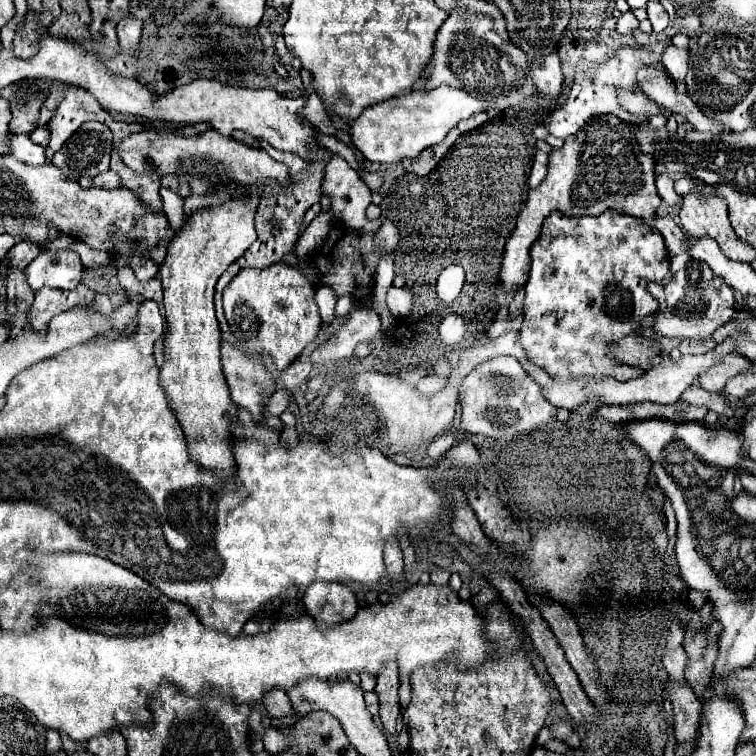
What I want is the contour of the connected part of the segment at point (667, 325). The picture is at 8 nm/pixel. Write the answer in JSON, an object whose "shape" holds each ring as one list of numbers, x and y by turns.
{"shape":[[690,260,680,272,674,274,672,282,664,286,666,290,666,310,656,314,654,330,662,336,678,336,678,338,708,338,716,328,724,326,734,314,734,294,732,288,716,276,706,262]]}

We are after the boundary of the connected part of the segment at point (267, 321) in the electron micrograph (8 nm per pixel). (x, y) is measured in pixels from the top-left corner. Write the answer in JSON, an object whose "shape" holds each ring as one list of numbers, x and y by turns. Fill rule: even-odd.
{"shape":[[284,262,270,268,244,268,224,288,224,314,240,346,268,354,276,370,292,364,320,330,320,314,314,302,314,286,294,266]]}

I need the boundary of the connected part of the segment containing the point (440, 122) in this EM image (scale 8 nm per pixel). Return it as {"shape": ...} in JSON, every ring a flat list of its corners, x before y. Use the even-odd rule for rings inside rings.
{"shape":[[438,86,432,92,410,92,400,98,392,98,370,106,358,120,350,120,350,136,364,158,370,162,400,162,404,158,416,158,424,148,430,148,444,140,444,136,474,112,486,110,482,98,470,96,464,90]]}

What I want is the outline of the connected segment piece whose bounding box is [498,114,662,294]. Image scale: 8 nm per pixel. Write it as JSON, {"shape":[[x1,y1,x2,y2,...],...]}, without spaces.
{"shape":[[612,114,588,120,576,134,572,134,564,140,562,148,558,148,550,154,548,176,544,178,544,182,538,188,530,190,528,200,526,200,526,204,524,204,520,216,518,216,516,228,514,228,512,236,508,238,506,246,504,246,502,268,500,268,500,274,498,274,500,288,506,294,512,294,512,292,516,292,518,288,522,288,526,284,528,270,530,270,530,254,528,252,530,252,530,246,534,244,534,240,538,240,542,222,550,212,558,210,564,216,576,218,576,216,600,216,604,210,616,210,616,212,626,212,630,216,648,220,648,218,656,216,656,208,662,202,662,198,656,192,654,180,656,180,654,160,640,150,638,142,634,140,634,128,630,124,622,122,620,118,616,118]]}

